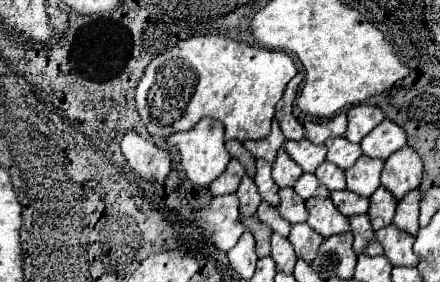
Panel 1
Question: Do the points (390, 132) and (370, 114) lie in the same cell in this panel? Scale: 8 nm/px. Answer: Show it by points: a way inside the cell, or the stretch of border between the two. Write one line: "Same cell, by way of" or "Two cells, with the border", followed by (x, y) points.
Two cells, with the border (360, 144), (362, 139), (386, 118)

